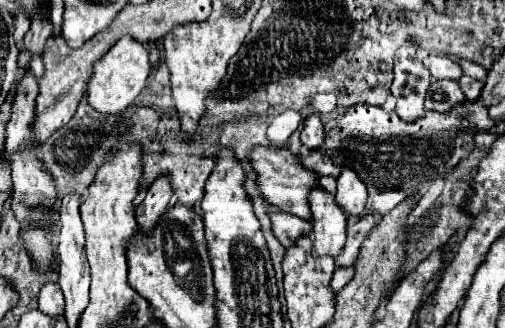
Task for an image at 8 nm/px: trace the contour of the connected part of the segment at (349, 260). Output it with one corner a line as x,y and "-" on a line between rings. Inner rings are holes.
368,213
368,215
364,215
364,217
356,219
356,221
350,221
344,255
340,255
340,259
336,261
336,265
346,267
346,265
352,265
352,263
356,261
356,257
358,257
358,253
360,253
360,247
362,247
362,243
368,239
368,235
370,235
370,231
374,229
376,221
378,221
378,215
374,215
374,213

